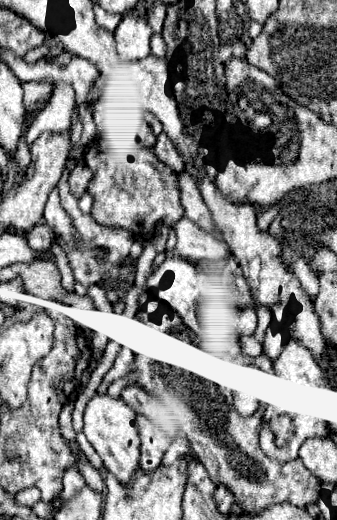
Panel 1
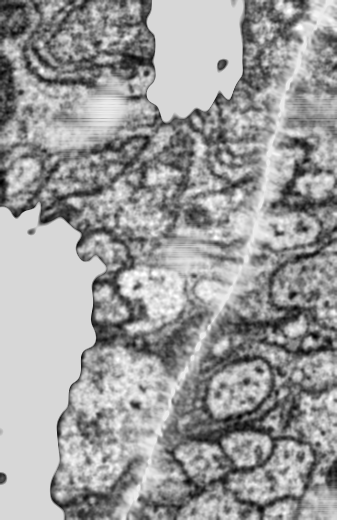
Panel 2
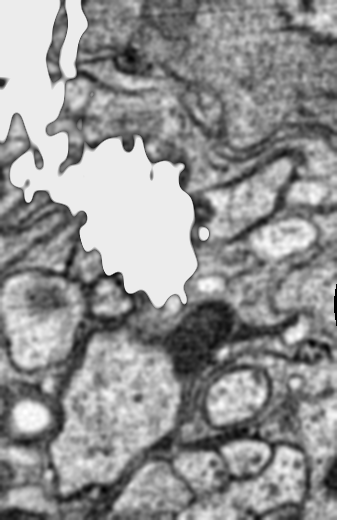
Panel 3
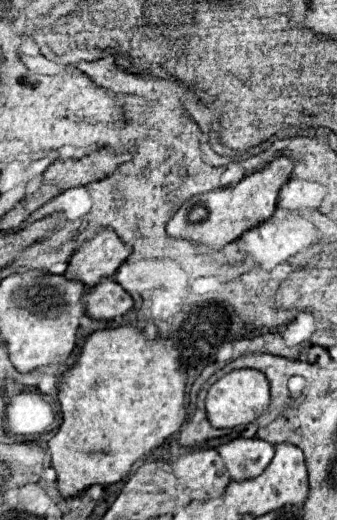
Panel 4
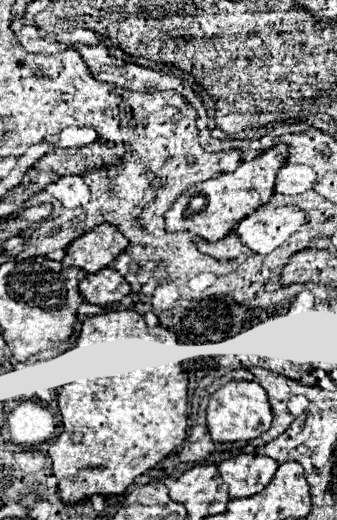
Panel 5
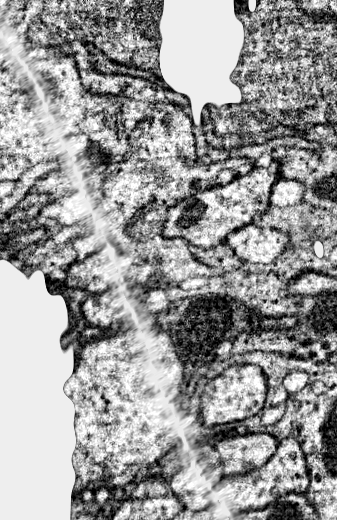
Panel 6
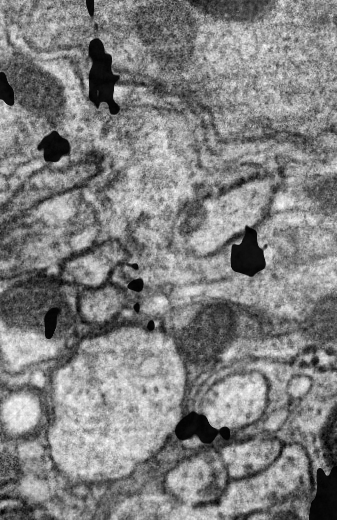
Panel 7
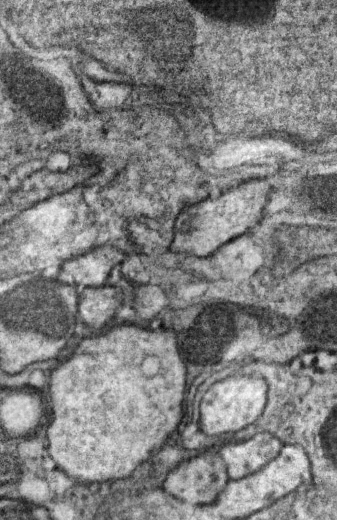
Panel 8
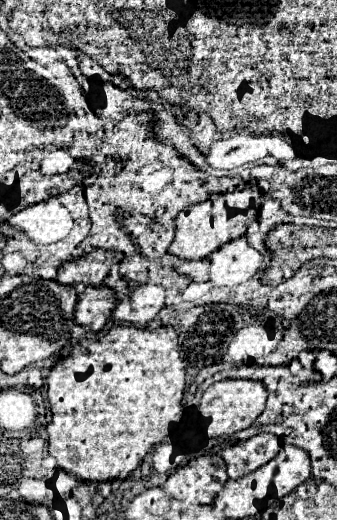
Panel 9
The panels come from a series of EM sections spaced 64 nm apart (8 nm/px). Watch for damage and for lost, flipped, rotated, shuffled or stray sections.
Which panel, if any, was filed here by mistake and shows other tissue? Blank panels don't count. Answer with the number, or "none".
1

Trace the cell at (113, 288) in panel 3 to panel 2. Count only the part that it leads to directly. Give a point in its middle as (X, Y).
(109, 309)

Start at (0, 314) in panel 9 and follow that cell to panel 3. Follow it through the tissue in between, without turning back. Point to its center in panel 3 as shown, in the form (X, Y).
(41, 312)

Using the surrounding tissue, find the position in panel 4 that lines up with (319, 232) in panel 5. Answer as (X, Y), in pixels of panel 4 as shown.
(320, 253)

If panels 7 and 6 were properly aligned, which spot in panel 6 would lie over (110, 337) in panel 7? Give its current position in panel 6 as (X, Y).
(114, 342)

